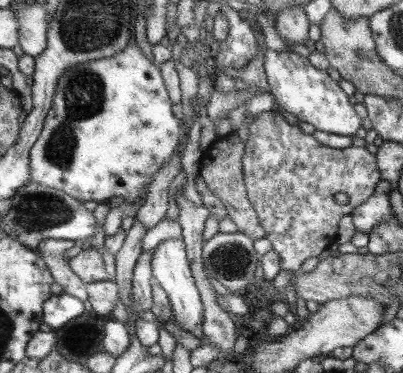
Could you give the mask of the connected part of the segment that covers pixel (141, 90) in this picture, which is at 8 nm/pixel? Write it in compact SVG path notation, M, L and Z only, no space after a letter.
M132 41L113 57L72 65L60 75L52 108L30 152L30 181L59 189L82 203L122 201L132 204L139 200L140 193L145 200L152 176L174 155L181 133L180 121L172 115L172 101L160 77L160 69L142 55L136 44Z

